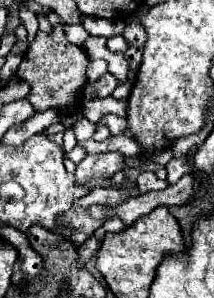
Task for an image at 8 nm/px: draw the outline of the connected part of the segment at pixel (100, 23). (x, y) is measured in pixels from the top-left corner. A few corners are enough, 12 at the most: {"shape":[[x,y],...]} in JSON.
{"shape":[[85,17],[90,35],[110,38],[122,35],[125,23]]}

